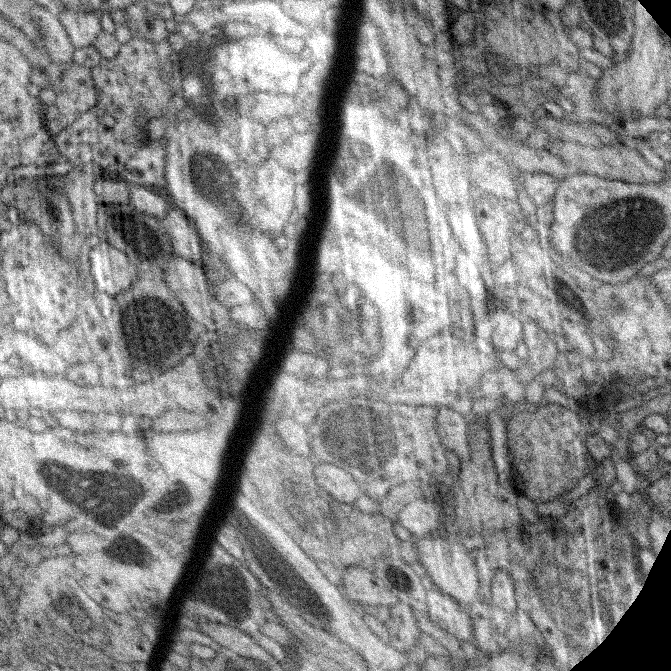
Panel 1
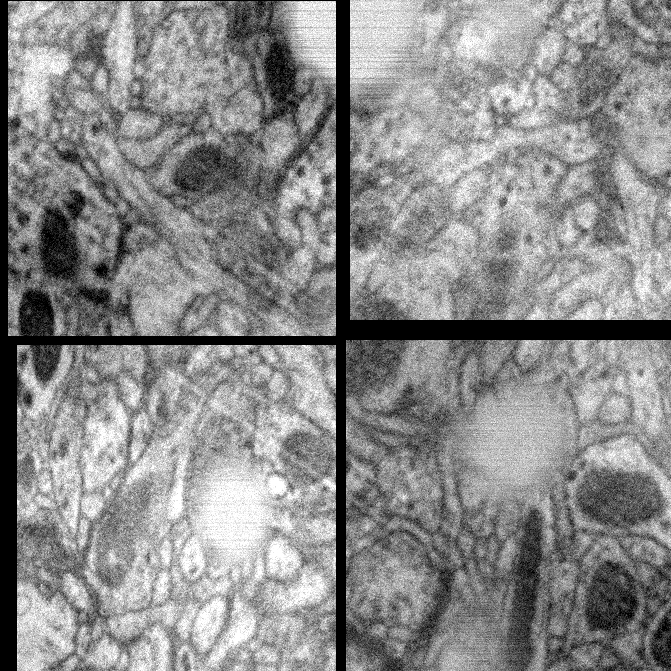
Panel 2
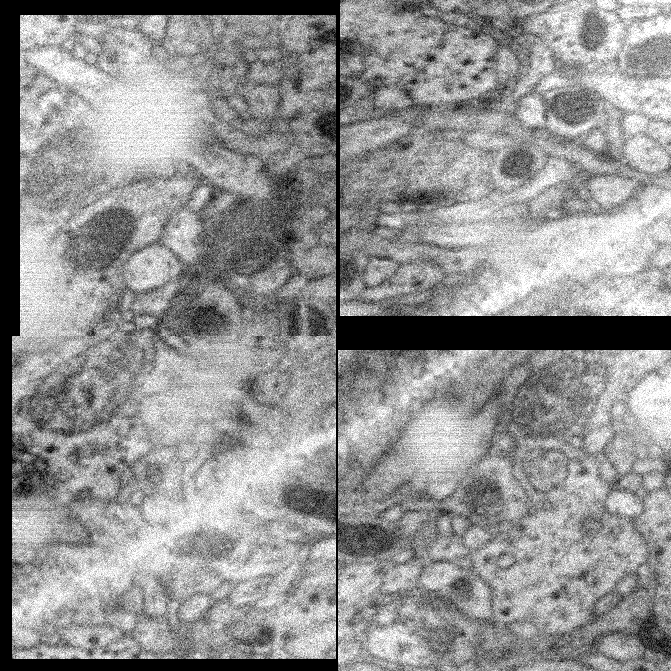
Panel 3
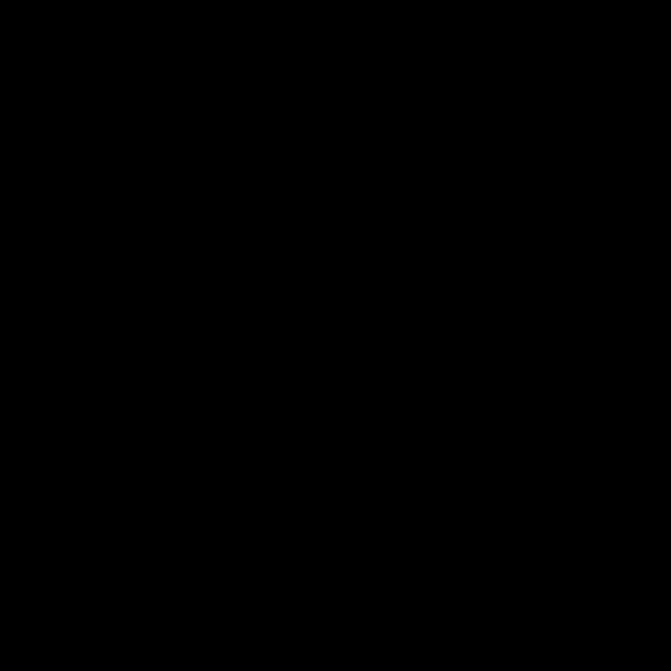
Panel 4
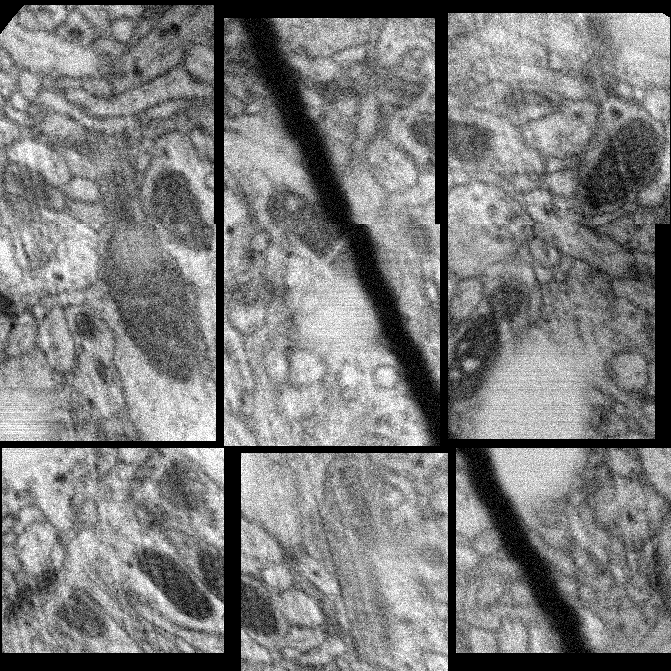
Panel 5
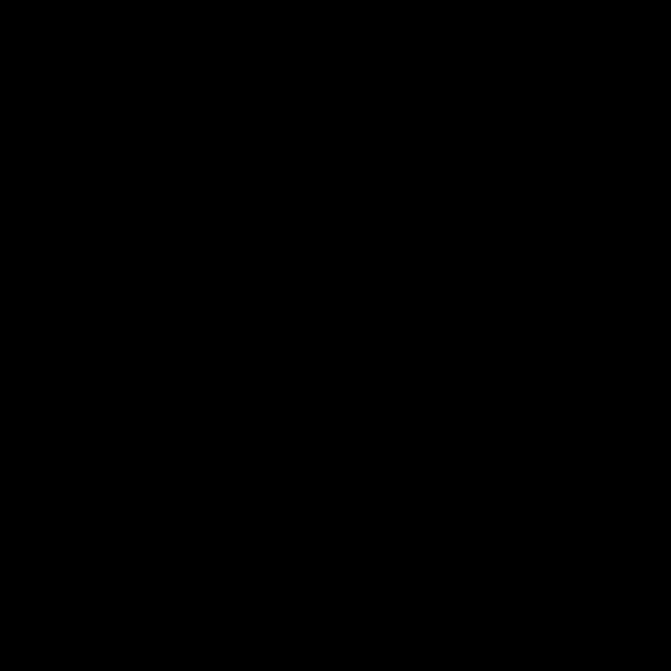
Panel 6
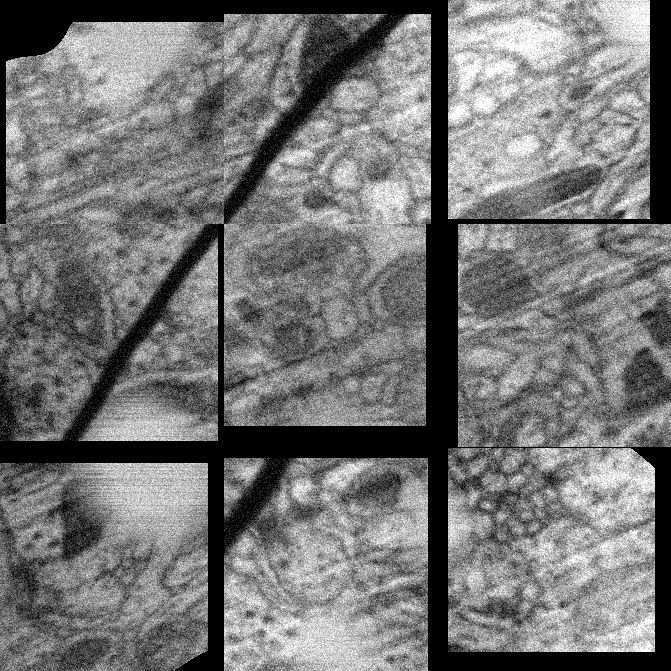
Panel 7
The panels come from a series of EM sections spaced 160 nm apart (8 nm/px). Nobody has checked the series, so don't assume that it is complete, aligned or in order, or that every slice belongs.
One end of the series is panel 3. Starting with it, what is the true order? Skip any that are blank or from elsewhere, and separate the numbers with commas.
3, 7, 1, 2, 5

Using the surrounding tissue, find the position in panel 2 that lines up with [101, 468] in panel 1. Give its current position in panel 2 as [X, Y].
[79, 232]

